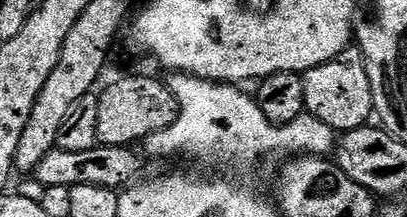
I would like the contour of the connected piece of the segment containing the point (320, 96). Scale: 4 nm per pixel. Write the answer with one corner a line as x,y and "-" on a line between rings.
347,47
340,55
336,55
336,59
320,63
320,67
312,67
302,74
302,82
306,113
320,119
320,123
339,134
363,128
369,122
366,120
375,116
372,83
368,79
366,60
357,47

